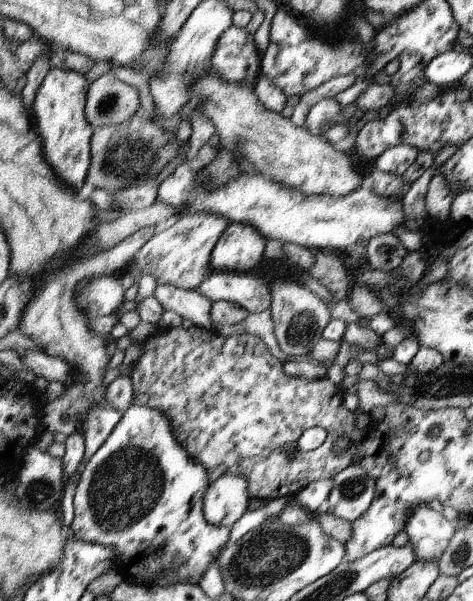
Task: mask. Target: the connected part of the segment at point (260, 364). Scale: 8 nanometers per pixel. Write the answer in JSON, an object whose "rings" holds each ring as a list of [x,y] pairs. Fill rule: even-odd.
{"rings":[[[181,325],[177,328],[169,328],[161,331],[160,333],[157,329],[154,334],[145,339],[144,343],[140,344],[143,344],[142,354],[133,363],[134,368],[129,376],[130,382],[132,382],[133,385],[133,405],[146,406],[160,410],[169,419],[169,424],[175,434],[176,441],[179,441],[179,444],[183,446],[200,465],[203,465],[207,469],[207,472],[210,474],[211,482],[218,480],[220,476],[224,476],[225,474],[232,474],[247,478],[249,493],[252,499],[256,498],[270,501],[280,497],[294,496],[302,488],[306,488],[308,484],[321,479],[333,478],[336,474],[342,472],[343,469],[350,467],[357,454],[357,448],[360,447],[360,444],[366,438],[364,433],[362,433],[362,435],[351,434],[352,431],[356,429],[354,417],[352,417],[352,412],[349,410],[348,405],[342,403],[342,391],[340,391],[338,384],[332,382],[327,376],[308,380],[306,378],[294,379],[294,376],[284,373],[285,367],[282,367],[282,363],[280,363],[278,359],[274,359],[274,356],[270,353],[264,341],[256,334],[244,333],[236,336],[224,336],[217,333],[215,328],[188,329]],[[310,427],[322,427],[322,429],[325,429],[327,433],[325,442],[314,450],[300,450],[297,446],[297,441],[300,439],[302,433],[304,433],[306,429],[310,429]],[[340,436],[346,436],[351,441],[351,446],[346,453],[337,456],[332,451],[332,446],[335,439]]]}

